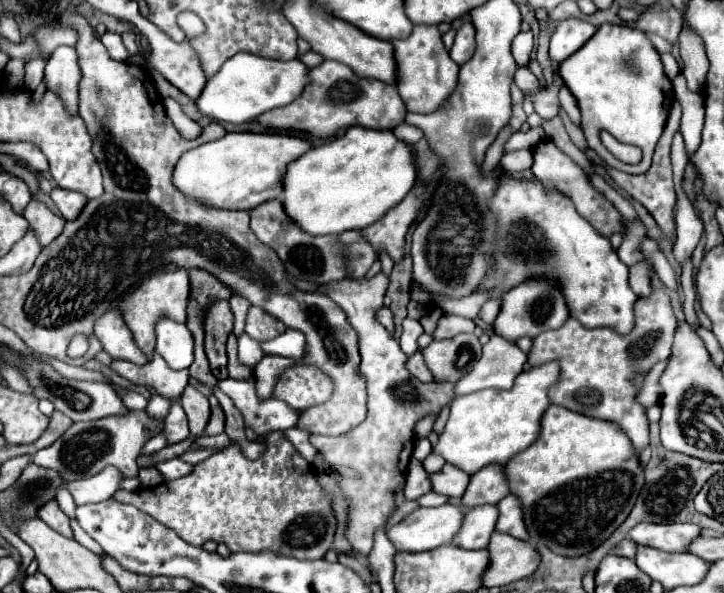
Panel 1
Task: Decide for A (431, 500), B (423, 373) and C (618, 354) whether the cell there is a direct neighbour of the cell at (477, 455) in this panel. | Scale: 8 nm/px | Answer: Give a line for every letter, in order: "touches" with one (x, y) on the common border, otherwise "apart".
A: apart
B: apart
C: touches (554, 382)

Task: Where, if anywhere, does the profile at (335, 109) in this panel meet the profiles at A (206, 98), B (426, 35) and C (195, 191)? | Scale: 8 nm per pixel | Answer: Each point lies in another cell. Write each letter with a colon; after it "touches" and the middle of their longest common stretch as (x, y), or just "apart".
A: touches (288, 102)
B: touches (400, 99)
C: touches (290, 133)

